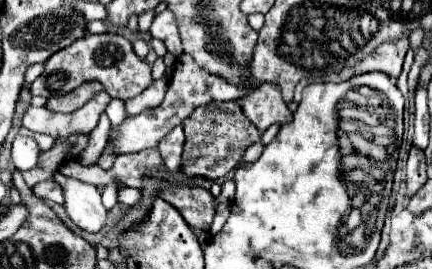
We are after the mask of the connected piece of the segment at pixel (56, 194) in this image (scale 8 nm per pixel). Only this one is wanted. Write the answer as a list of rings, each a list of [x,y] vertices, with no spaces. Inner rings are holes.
[[[47,179],[47,181],[41,181],[33,187],[33,193],[41,199],[49,199],[49,201],[55,201],[59,205],[65,203],[63,199],[63,189],[59,183],[55,183],[55,179]]]

